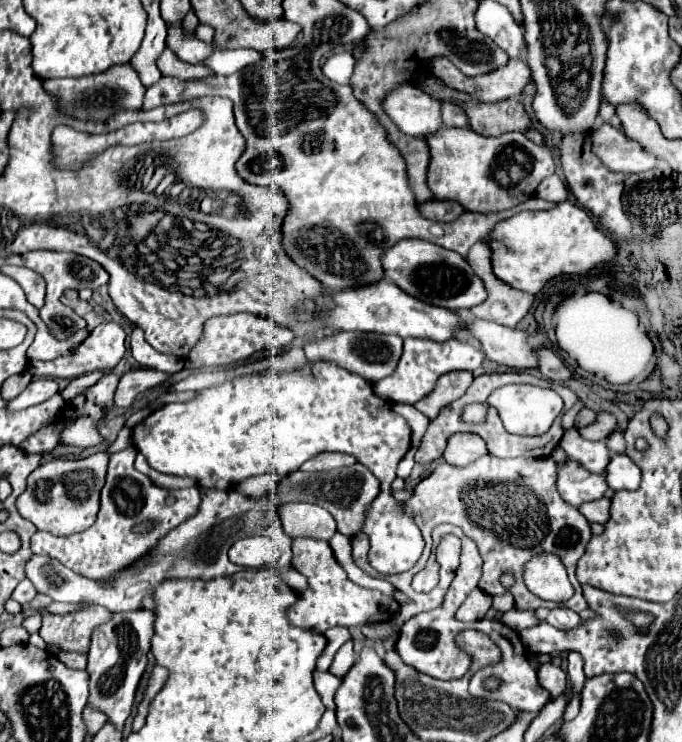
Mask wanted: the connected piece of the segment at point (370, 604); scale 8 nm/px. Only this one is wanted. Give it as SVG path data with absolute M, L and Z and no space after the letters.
M296 538L292 541L292 565L297 571L301 571L307 581L309 589L299 595L297 603L287 609L291 625L299 625L303 629L313 631L327 631L335 625L365 625L381 619L381 593L373 589L359 587L357 583L349 581L345 569L337 563L333 557L333 551L329 543L312 538Z

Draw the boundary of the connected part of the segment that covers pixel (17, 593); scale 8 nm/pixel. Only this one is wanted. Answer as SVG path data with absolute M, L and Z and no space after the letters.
M23 579L17 587L15 587L15 591L13 591L13 599L15 601L19 601L19 603L29 603L33 597L35 597L35 587L33 587L33 583L29 581L29 579Z

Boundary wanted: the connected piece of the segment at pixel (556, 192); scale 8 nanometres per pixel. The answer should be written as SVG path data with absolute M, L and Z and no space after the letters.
M551 175L547 179L543 179L537 187L537 197L545 199L545 201L553 201L553 203L559 203L559 201L565 201L567 199L567 187L565 183L559 179L559 175Z

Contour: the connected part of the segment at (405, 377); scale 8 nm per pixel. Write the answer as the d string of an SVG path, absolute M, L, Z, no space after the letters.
M407 339L403 345L403 355L397 363L397 369L387 375L385 379L377 381L373 387L383 395L383 399L391 403L417 403L425 395L429 395L435 389L435 383L441 375L451 373L451 371L475 371L481 361L483 361L483 351L477 347L459 341L459 339L449 339L449 341L429 341L429 339Z

